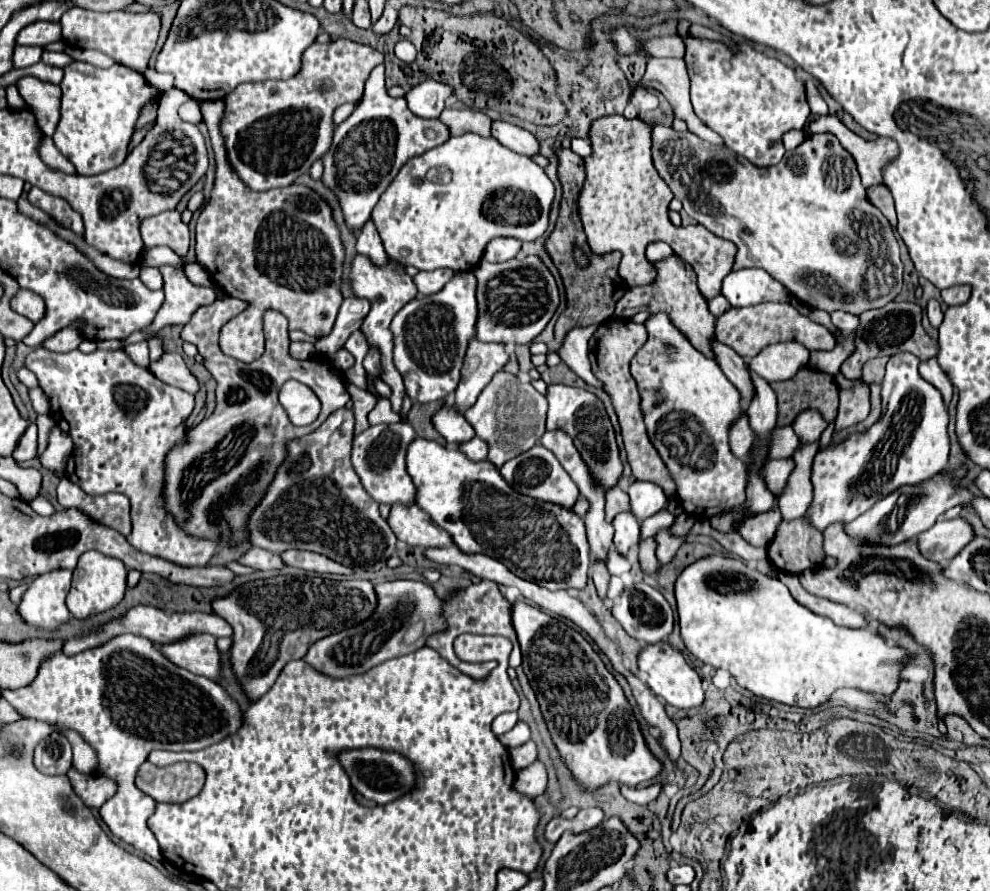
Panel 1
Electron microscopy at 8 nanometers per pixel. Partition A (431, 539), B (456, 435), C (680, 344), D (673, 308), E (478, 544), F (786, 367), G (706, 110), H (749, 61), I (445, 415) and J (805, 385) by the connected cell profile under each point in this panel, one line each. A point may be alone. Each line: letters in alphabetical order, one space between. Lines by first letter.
A
B I
C
D
E
F
G H
J

